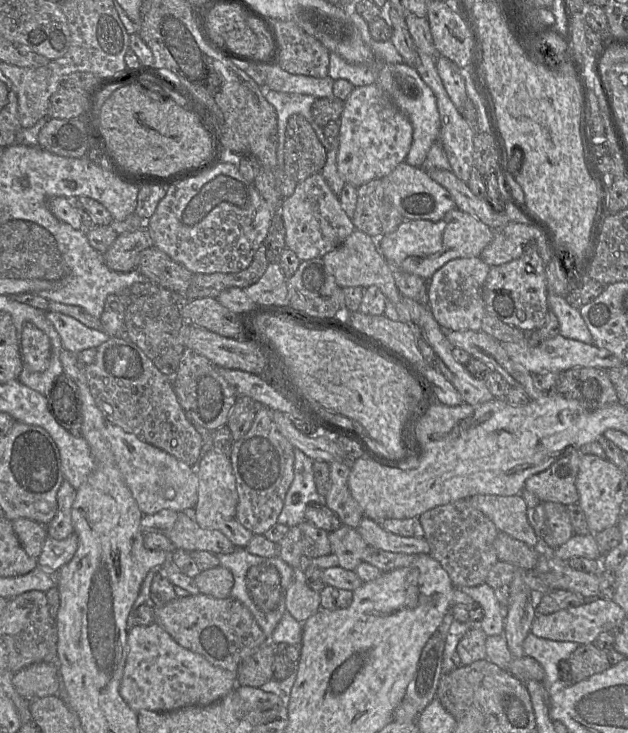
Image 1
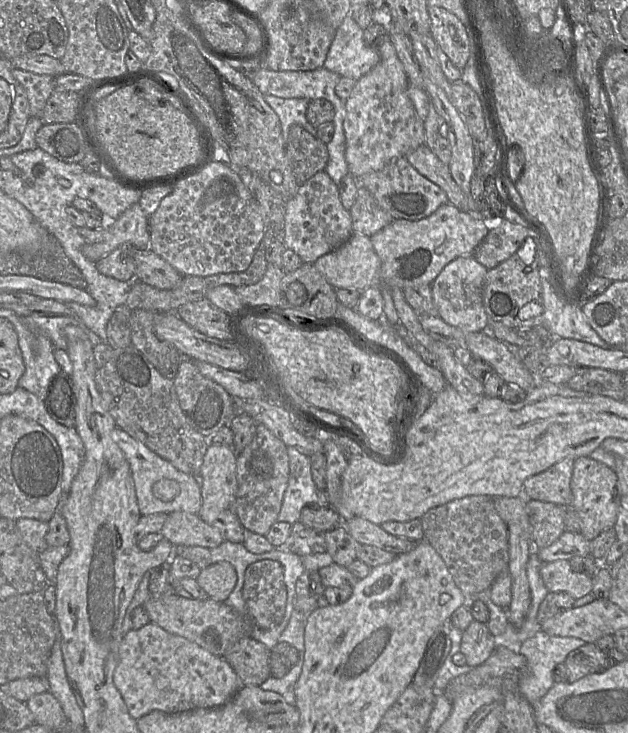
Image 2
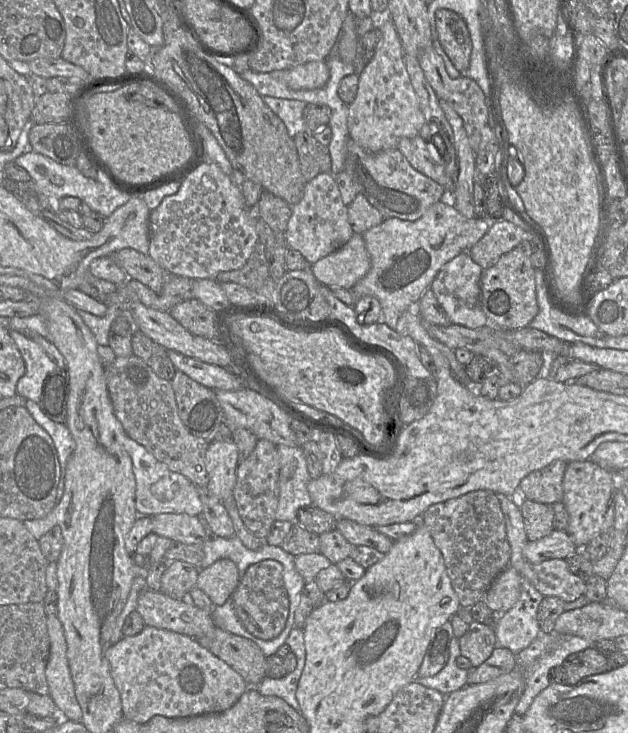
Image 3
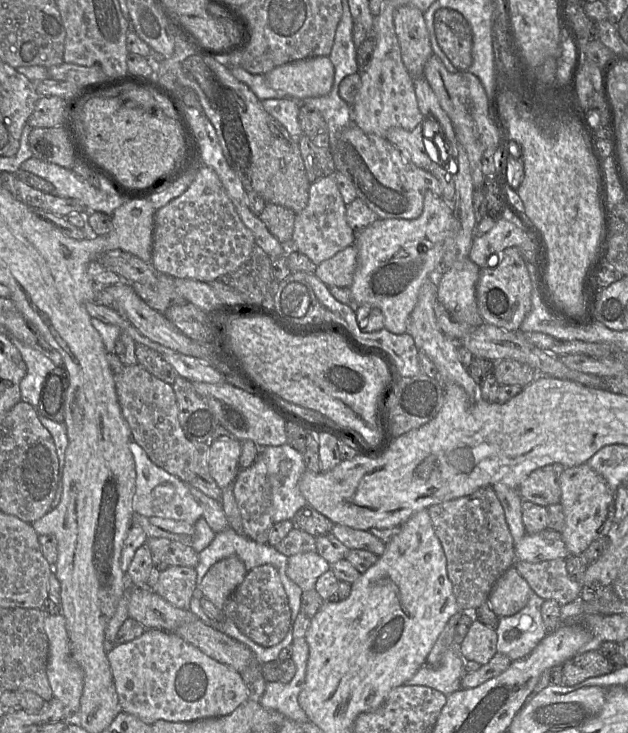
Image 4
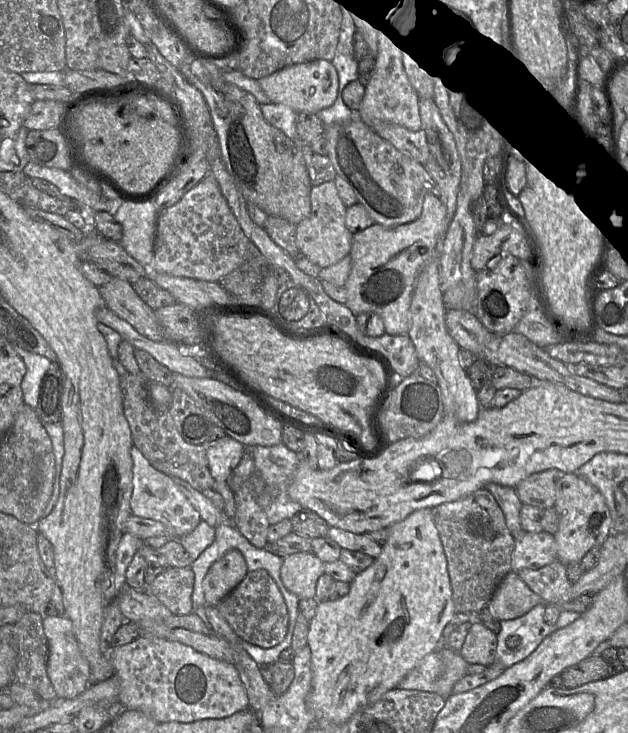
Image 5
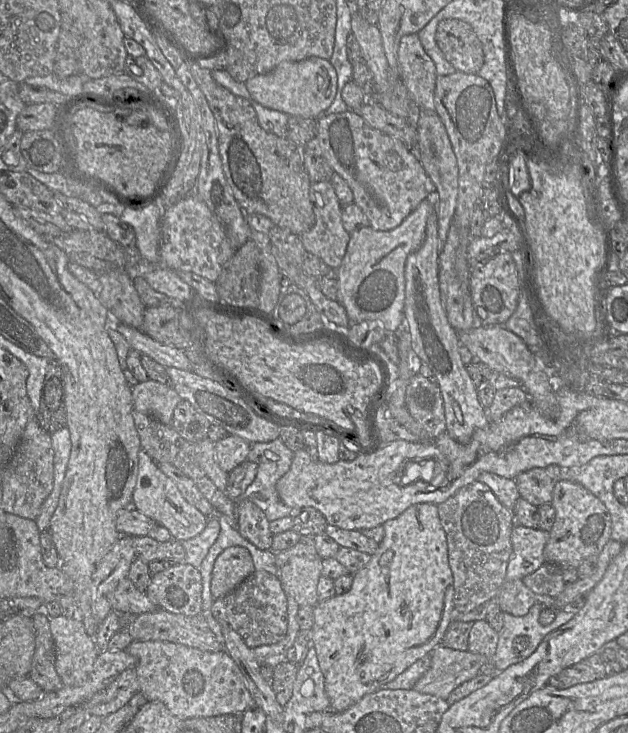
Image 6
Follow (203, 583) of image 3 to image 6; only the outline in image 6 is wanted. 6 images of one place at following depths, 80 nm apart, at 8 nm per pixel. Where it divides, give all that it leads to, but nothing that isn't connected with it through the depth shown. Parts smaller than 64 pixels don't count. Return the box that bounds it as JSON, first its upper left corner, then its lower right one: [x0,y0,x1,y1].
[211,546,255,599]

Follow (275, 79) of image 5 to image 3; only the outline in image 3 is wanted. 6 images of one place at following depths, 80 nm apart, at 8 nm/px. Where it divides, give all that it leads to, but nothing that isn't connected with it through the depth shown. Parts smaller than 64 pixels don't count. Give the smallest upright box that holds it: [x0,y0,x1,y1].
[277,60,330,90]

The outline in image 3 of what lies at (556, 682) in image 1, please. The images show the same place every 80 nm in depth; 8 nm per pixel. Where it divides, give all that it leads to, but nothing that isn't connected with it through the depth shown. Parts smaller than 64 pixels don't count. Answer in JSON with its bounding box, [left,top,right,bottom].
[515,632,594,716]

